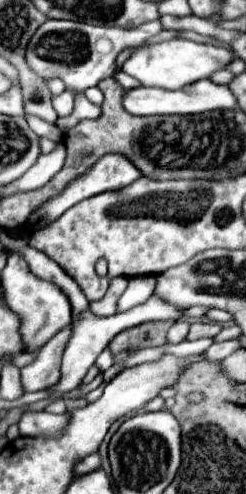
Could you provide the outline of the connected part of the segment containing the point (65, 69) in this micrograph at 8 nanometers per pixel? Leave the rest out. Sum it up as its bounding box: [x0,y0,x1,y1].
[27,20,163,92]

